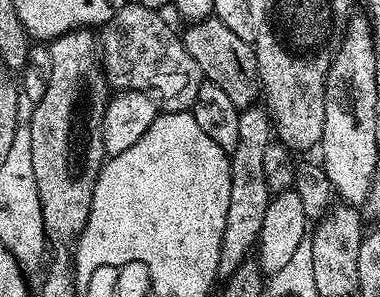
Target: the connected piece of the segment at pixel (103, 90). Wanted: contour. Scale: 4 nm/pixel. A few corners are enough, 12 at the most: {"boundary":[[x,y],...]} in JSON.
{"boundary":[[53,38],[31,107],[44,236],[71,247],[104,167],[98,38]]}

